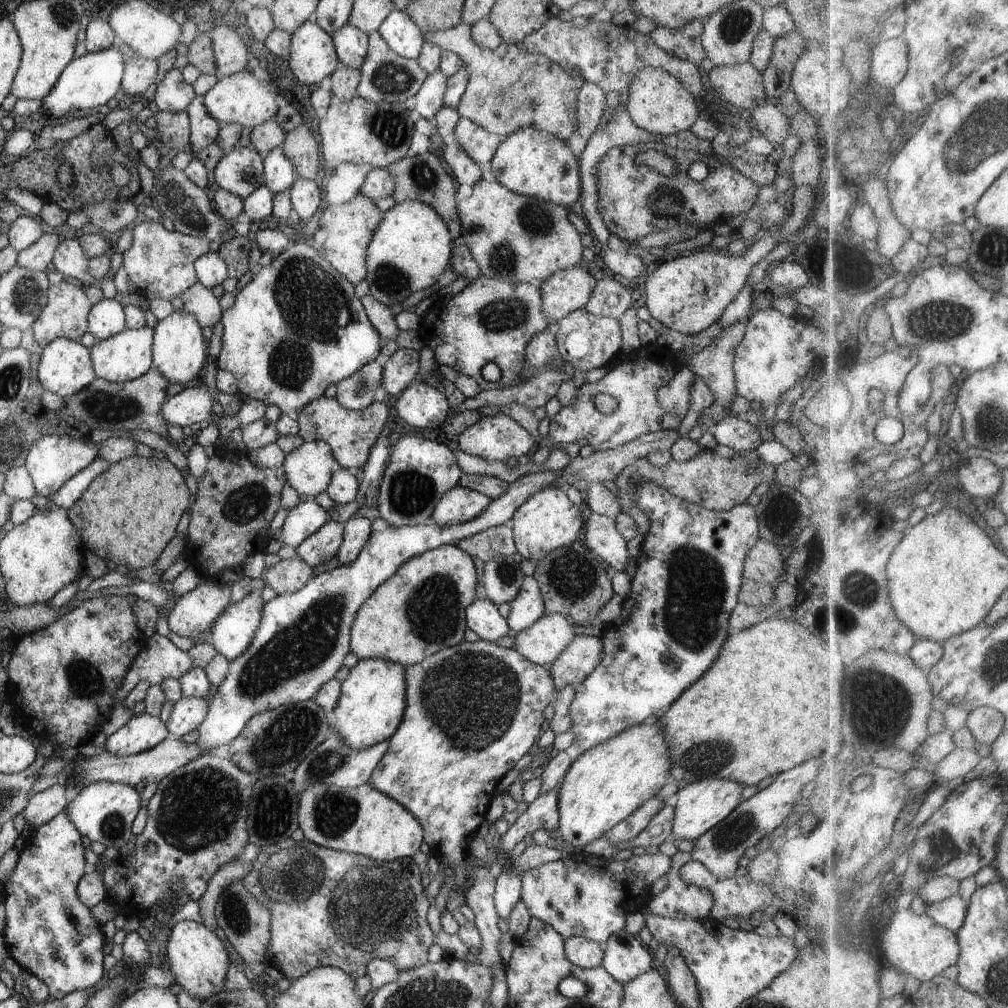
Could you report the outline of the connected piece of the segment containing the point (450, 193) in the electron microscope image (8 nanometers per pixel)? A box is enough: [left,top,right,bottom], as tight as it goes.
[388,150,461,242]

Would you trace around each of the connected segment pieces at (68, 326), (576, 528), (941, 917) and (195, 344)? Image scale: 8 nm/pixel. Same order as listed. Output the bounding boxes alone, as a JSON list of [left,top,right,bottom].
[[30,280,92,349],[509,487,584,563],[927,896,970,933],[153,310,206,385]]

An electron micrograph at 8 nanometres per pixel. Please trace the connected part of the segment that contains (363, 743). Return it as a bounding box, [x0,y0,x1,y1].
[331,658,406,750]

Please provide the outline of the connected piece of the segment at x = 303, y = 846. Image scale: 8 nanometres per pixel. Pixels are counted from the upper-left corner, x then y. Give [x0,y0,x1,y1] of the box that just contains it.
[242,838,436,982]

